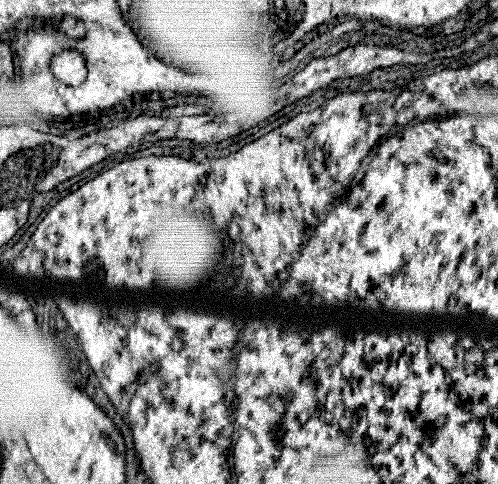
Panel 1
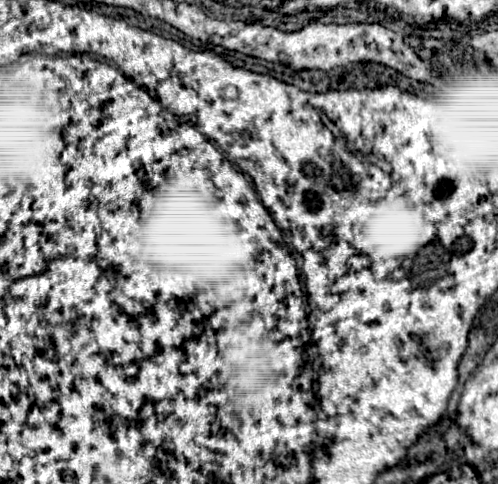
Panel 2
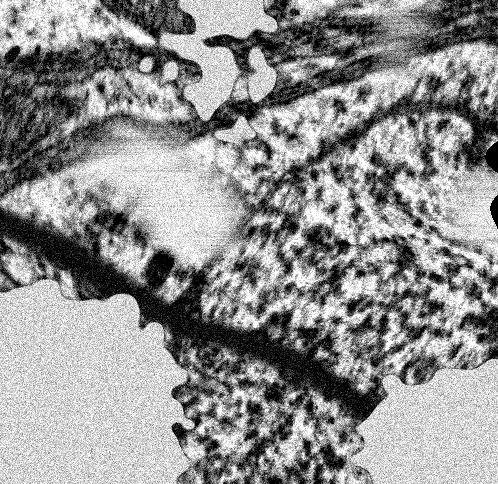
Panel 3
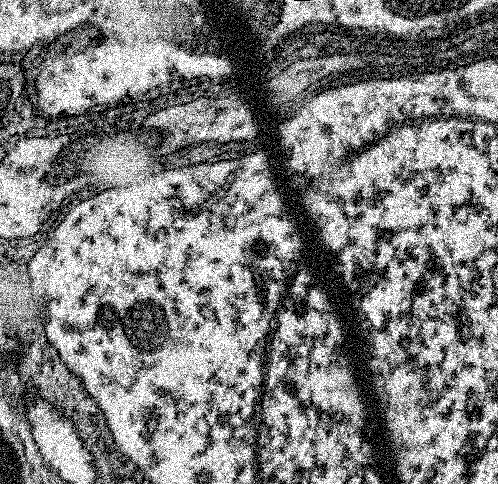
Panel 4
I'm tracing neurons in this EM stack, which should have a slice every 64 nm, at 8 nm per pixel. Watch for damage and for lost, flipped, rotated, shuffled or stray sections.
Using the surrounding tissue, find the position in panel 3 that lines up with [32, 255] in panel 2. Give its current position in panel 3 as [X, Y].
[460, 304]

